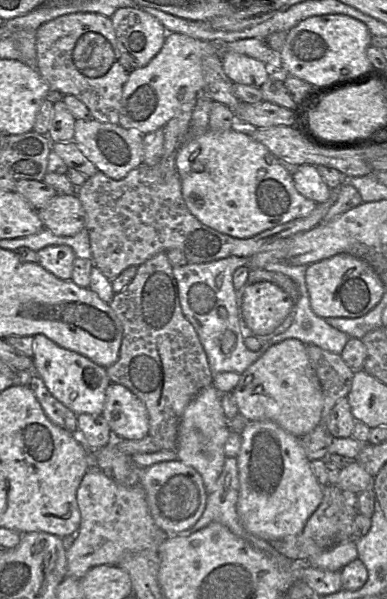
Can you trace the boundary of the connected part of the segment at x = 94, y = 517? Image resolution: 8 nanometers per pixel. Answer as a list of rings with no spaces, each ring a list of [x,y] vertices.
[[[91,466],[77,489],[76,500],[81,519],[78,536],[66,551],[67,576],[81,579],[96,566],[118,565],[128,553],[158,552],[160,545],[169,537],[155,524],[142,483],[128,488],[107,477],[97,466]]]

